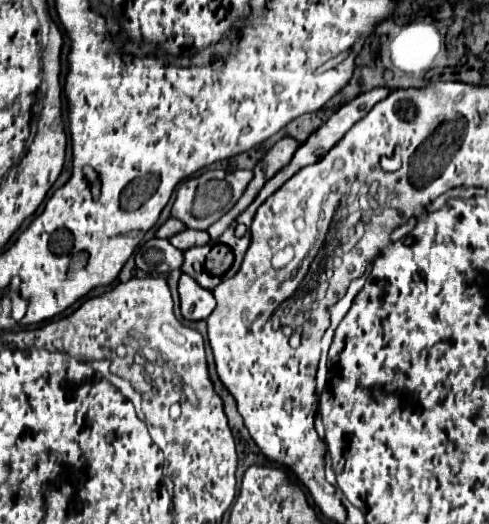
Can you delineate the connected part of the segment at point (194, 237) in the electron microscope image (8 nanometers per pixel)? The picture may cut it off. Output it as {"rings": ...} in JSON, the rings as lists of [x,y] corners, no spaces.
{"rings":[[[188,228],[178,232],[178,234],[174,234],[170,238],[170,244],[174,248],[182,250],[182,252],[188,250],[188,248],[194,248],[194,246],[204,246],[208,242],[210,242],[210,236],[206,232],[202,232],[202,230],[188,230]]]}

